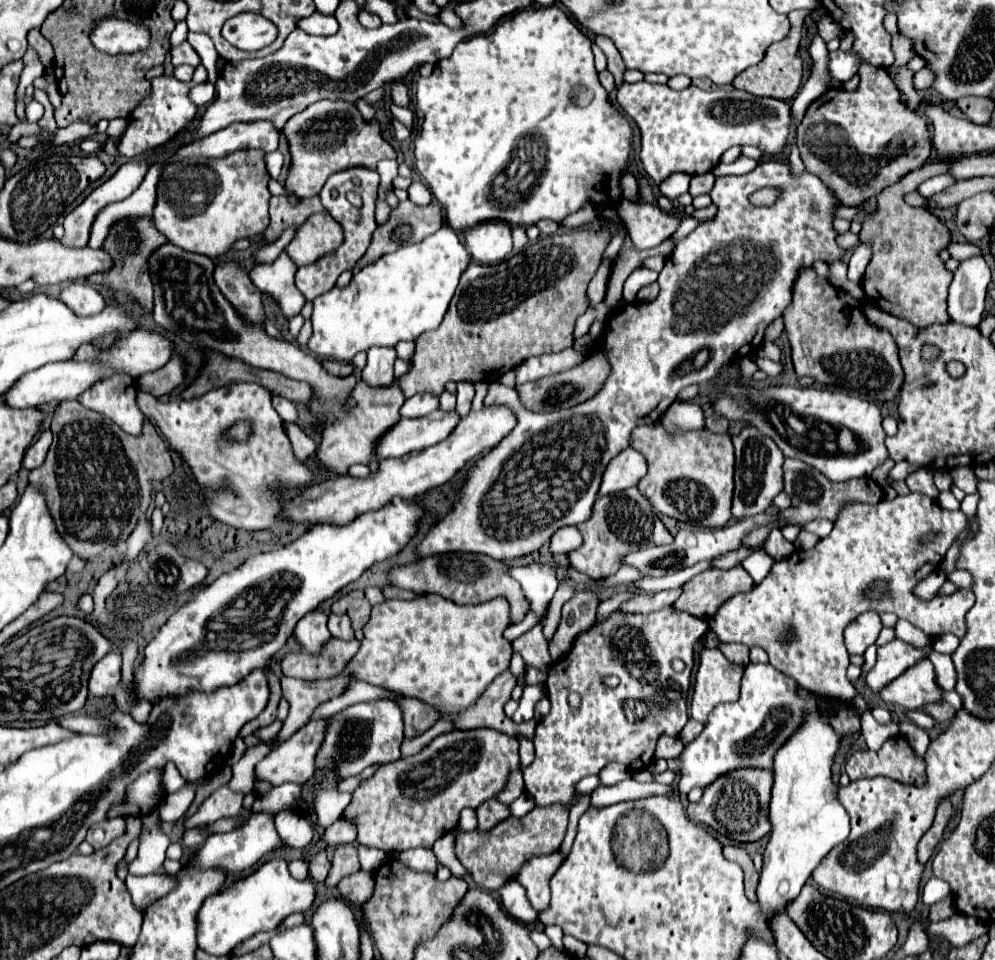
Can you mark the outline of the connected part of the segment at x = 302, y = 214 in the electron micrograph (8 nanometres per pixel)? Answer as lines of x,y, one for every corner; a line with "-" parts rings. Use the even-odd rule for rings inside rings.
271,197
271,205
269,205
271,223
261,237
263,243
275,243
283,235
285,229
301,225
315,211
323,211
319,197
301,199
297,207
291,207
285,197

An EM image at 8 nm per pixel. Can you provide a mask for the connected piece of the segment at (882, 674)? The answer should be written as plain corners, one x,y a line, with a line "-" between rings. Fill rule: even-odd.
895,639
895,641
879,647
877,663
875,663
873,671
869,671
869,675
867,675
869,687
877,693
883,685
887,685
895,677
899,677
907,667
917,663
921,657
929,655
929,651
931,651
931,647
919,651
919,649
903,643
901,639

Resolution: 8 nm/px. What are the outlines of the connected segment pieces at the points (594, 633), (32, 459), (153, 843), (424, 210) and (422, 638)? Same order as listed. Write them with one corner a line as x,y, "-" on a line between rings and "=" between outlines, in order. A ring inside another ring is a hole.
665,607
665,609
659,609
659,611
653,611
653,613
623,613
623,611
613,611
605,621
597,623
597,625
591,625
587,631
581,631
577,637
575,637
575,643
571,647
571,653
565,657
565,659
559,659
557,663
551,665
549,669
549,677
547,677
547,697
551,701
551,713
537,723
537,729
535,729
535,761
523,771
523,777
525,777
525,791
535,799
535,805
551,805
551,803
567,803
573,795
575,795
575,783
587,775
597,775
607,763
611,761
617,761
617,763
623,763
627,769
631,771
639,771
639,769
647,769
649,763
653,761
653,753
655,753
655,743
657,739
663,735
663,733
669,733
671,737
677,737
681,733
681,729
685,727
687,723
687,695
689,695
689,685
691,685
691,669
693,669
693,655
695,655
695,645
707,635
709,631
709,623
705,619
699,619
687,611
677,611
675,607
-
679,657
681,661
685,661
685,671
683,673
677,673
673,671
671,667
671,661
-
607,675
617,675
619,677
619,685
617,687
607,687
603,683
603,677
-
571,691
577,691
581,695
581,705
579,709
573,713
571,707
569,707
569,693
=
45,429
33,443
31,447
25,451
25,457
23,457
23,467
25,469
37,469
43,465
43,459
45,459
45,453
51,445
51,431
=
153,811
149,817
141,817
143,833
137,857
129,865
129,873
133,875
149,875
149,873
165,873
161,863
165,859
165,849
169,839
159,831
159,811
=
390,191
389,195
387,195
387,203
389,203
391,207
395,207
395,209
393,209
389,221
387,221
385,225
381,225
381,227
375,229
367,253
365,253
365,255
361,257
361,261
357,261
357,265
355,265
355,273
359,271
359,267
365,267
365,265
377,261
377,259
383,257
385,253
391,253
391,251
395,251
395,249
399,249
401,245
411,245
411,243
423,241
425,237
429,237
431,233
435,233
435,231
441,229
441,225
443,225
443,215
441,215
439,203
431,203
431,205
425,205
425,207
415,205
415,203
411,203
411,201
399,203
399,199
397,199
393,191
=
431,593
419,595
411,601
385,599
383,603
373,605
371,617
363,627
365,639
361,641
361,649
347,663
347,669
341,677
329,681
297,681
289,677
281,679
283,697
289,701
289,715
273,743
257,743
249,747
241,761
233,765
233,791
251,791
253,767
263,757
267,757
273,747
279,747
281,741
289,739
299,727
307,725
317,705
337,697
335,683
341,693
349,681
349,673
355,673
359,679
395,691
403,697
419,699
435,707
441,717
459,715
481,697
481,693
499,673
509,669
513,647
509,643
503,645
503,631
507,627
509,604
504,597
485,603
483,609
479,609
479,605
455,605
453,601

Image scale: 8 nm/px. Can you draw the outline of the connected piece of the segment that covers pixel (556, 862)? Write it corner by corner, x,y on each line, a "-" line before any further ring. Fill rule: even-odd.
559,851
549,855
533,855
531,859
521,865
517,875
513,877
519,885
525,887
527,899
531,901
533,909
545,911
551,897
549,897
549,875
557,871
557,867
563,863
563,855

